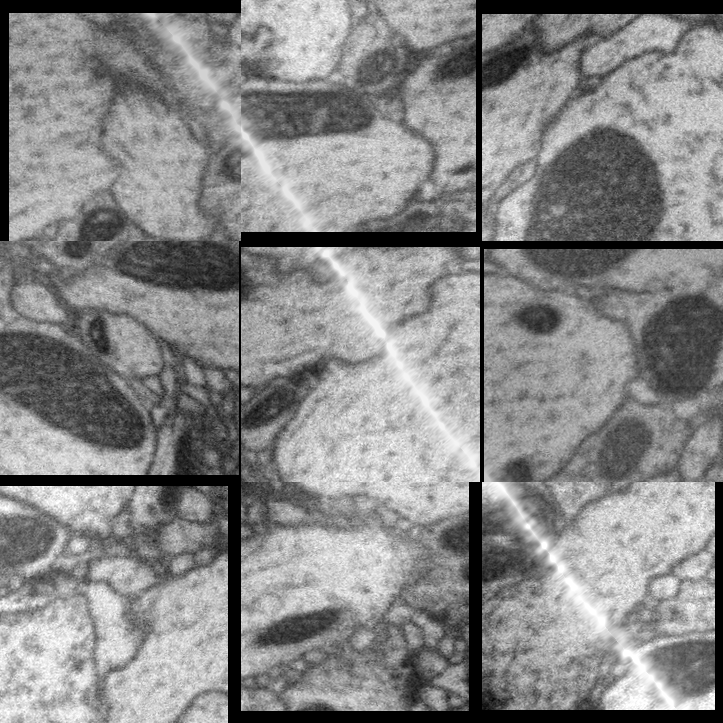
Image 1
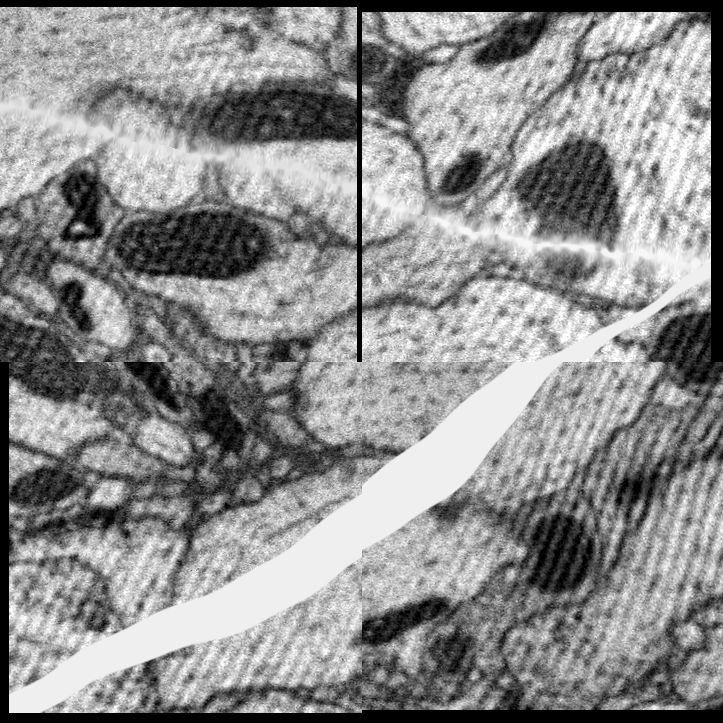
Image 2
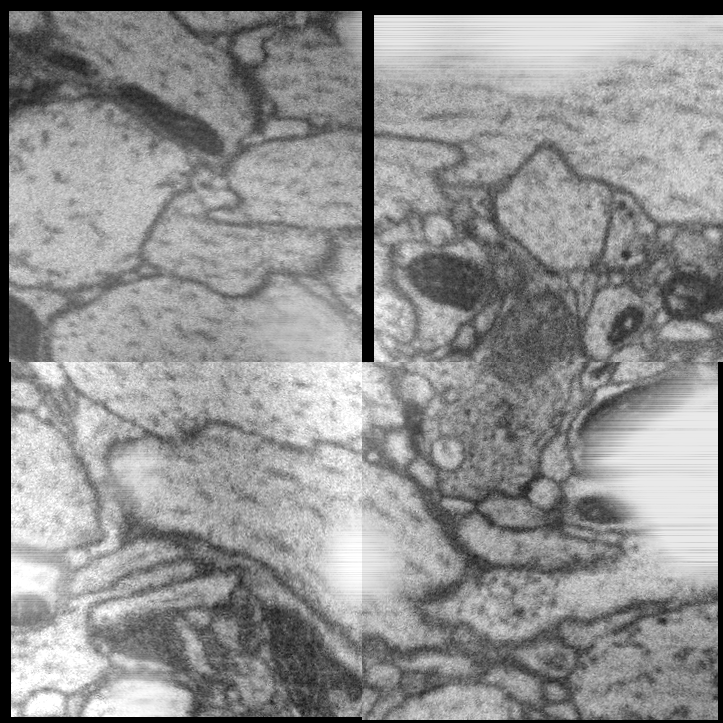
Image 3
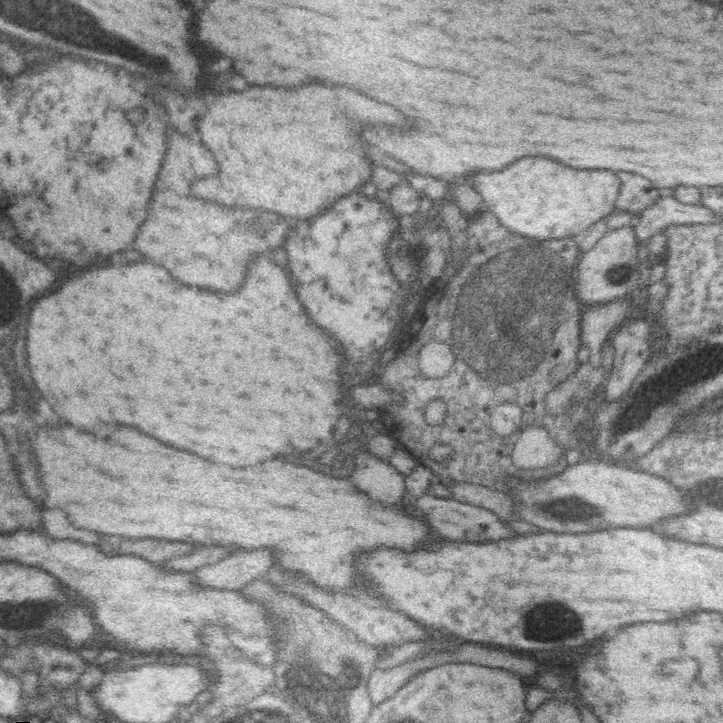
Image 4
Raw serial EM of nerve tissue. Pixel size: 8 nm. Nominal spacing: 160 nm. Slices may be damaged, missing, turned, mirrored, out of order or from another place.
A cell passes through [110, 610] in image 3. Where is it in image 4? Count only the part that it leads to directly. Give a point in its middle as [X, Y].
[243, 566]

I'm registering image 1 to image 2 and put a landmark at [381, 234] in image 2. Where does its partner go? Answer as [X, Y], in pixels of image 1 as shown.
[385, 219]

